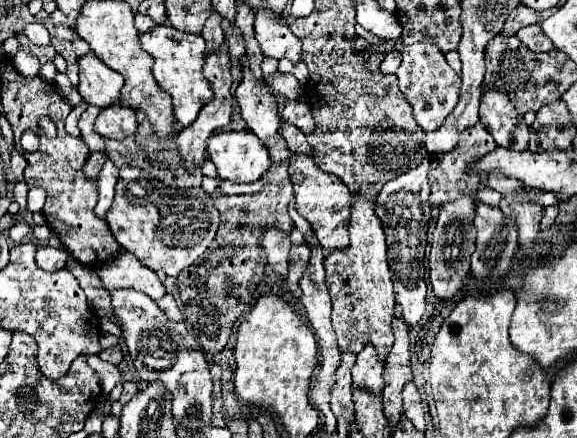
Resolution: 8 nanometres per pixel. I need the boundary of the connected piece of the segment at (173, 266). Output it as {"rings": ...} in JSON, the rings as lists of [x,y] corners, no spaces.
{"rings":[[[123,165],[119,169],[115,199],[107,213],[107,225],[121,249],[133,253],[141,265],[177,277],[215,239],[219,211],[213,197],[201,187],[173,189],[149,177],[143,169]]]}

